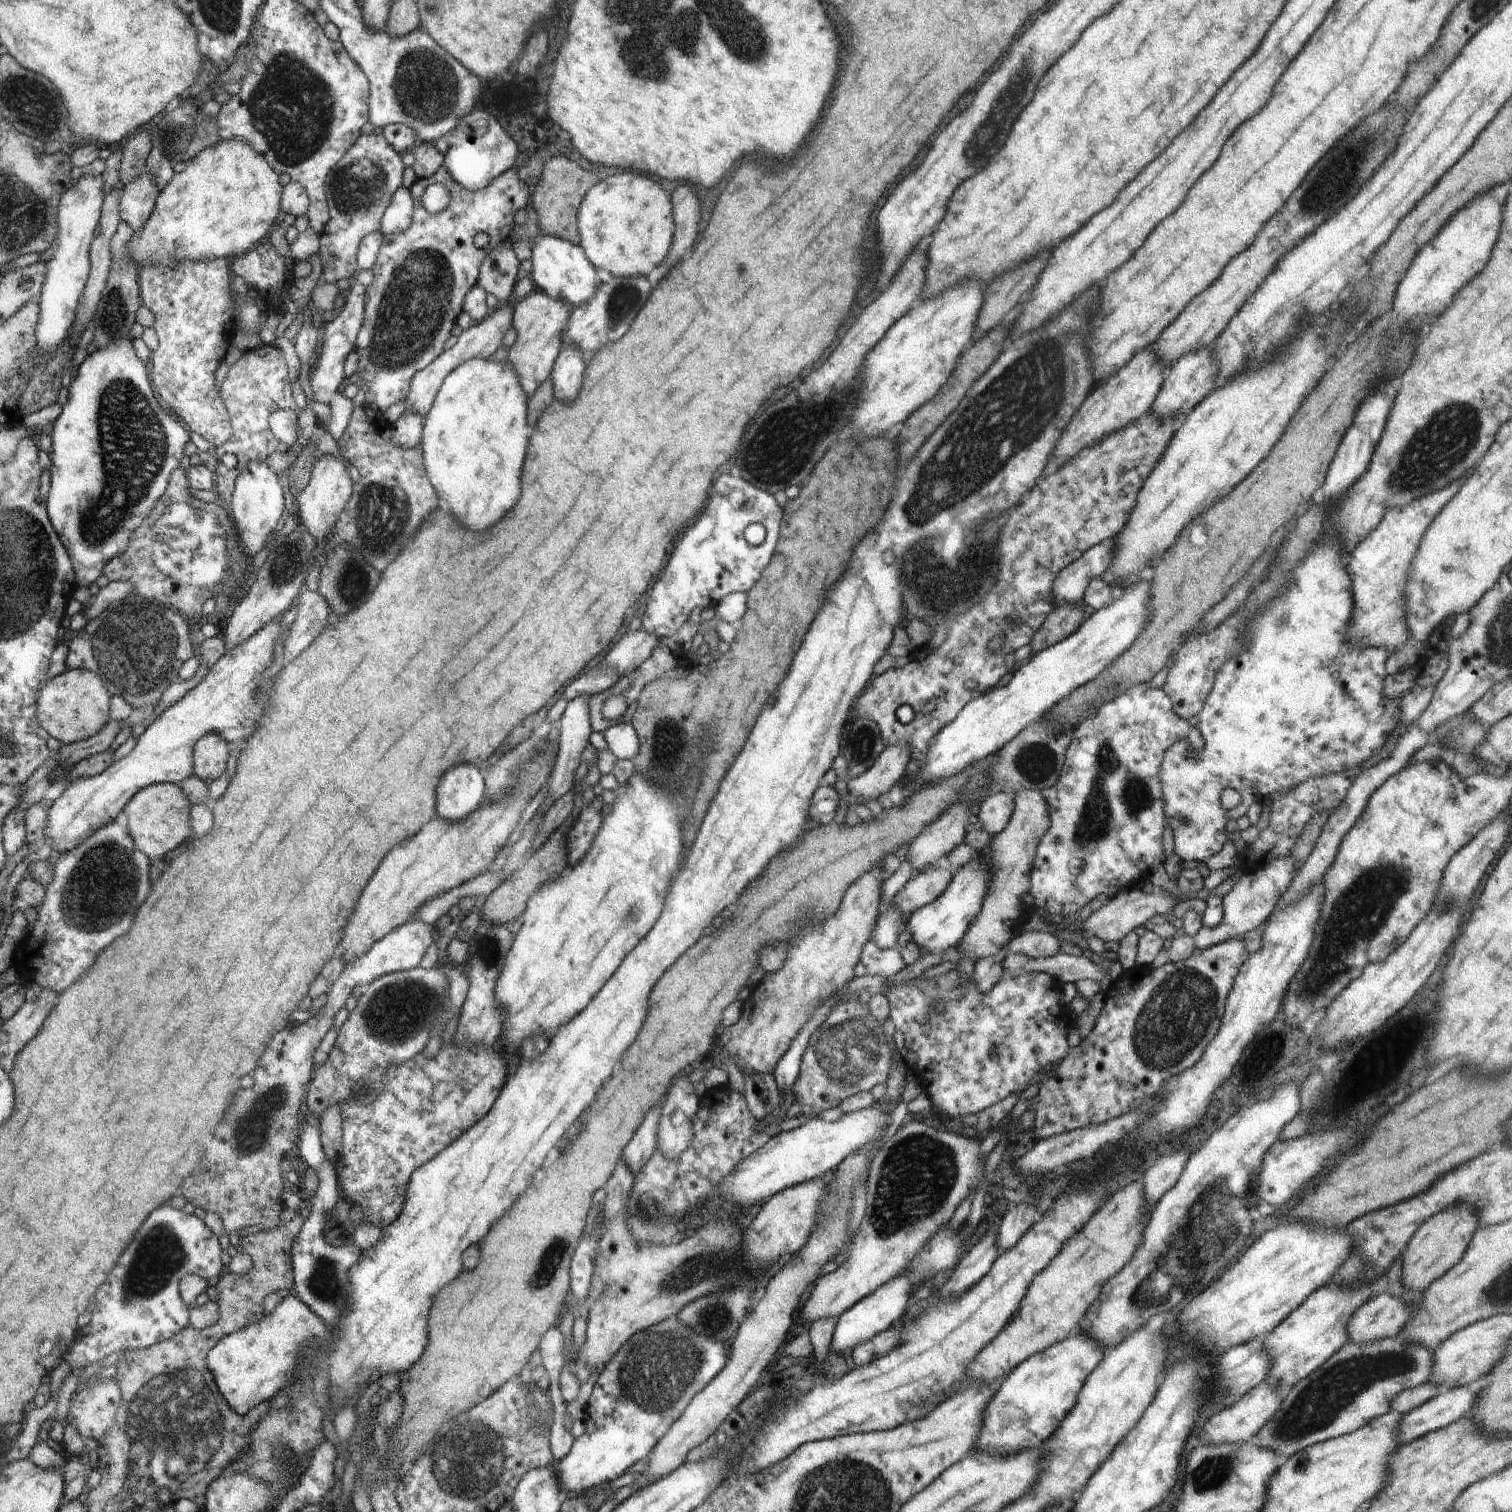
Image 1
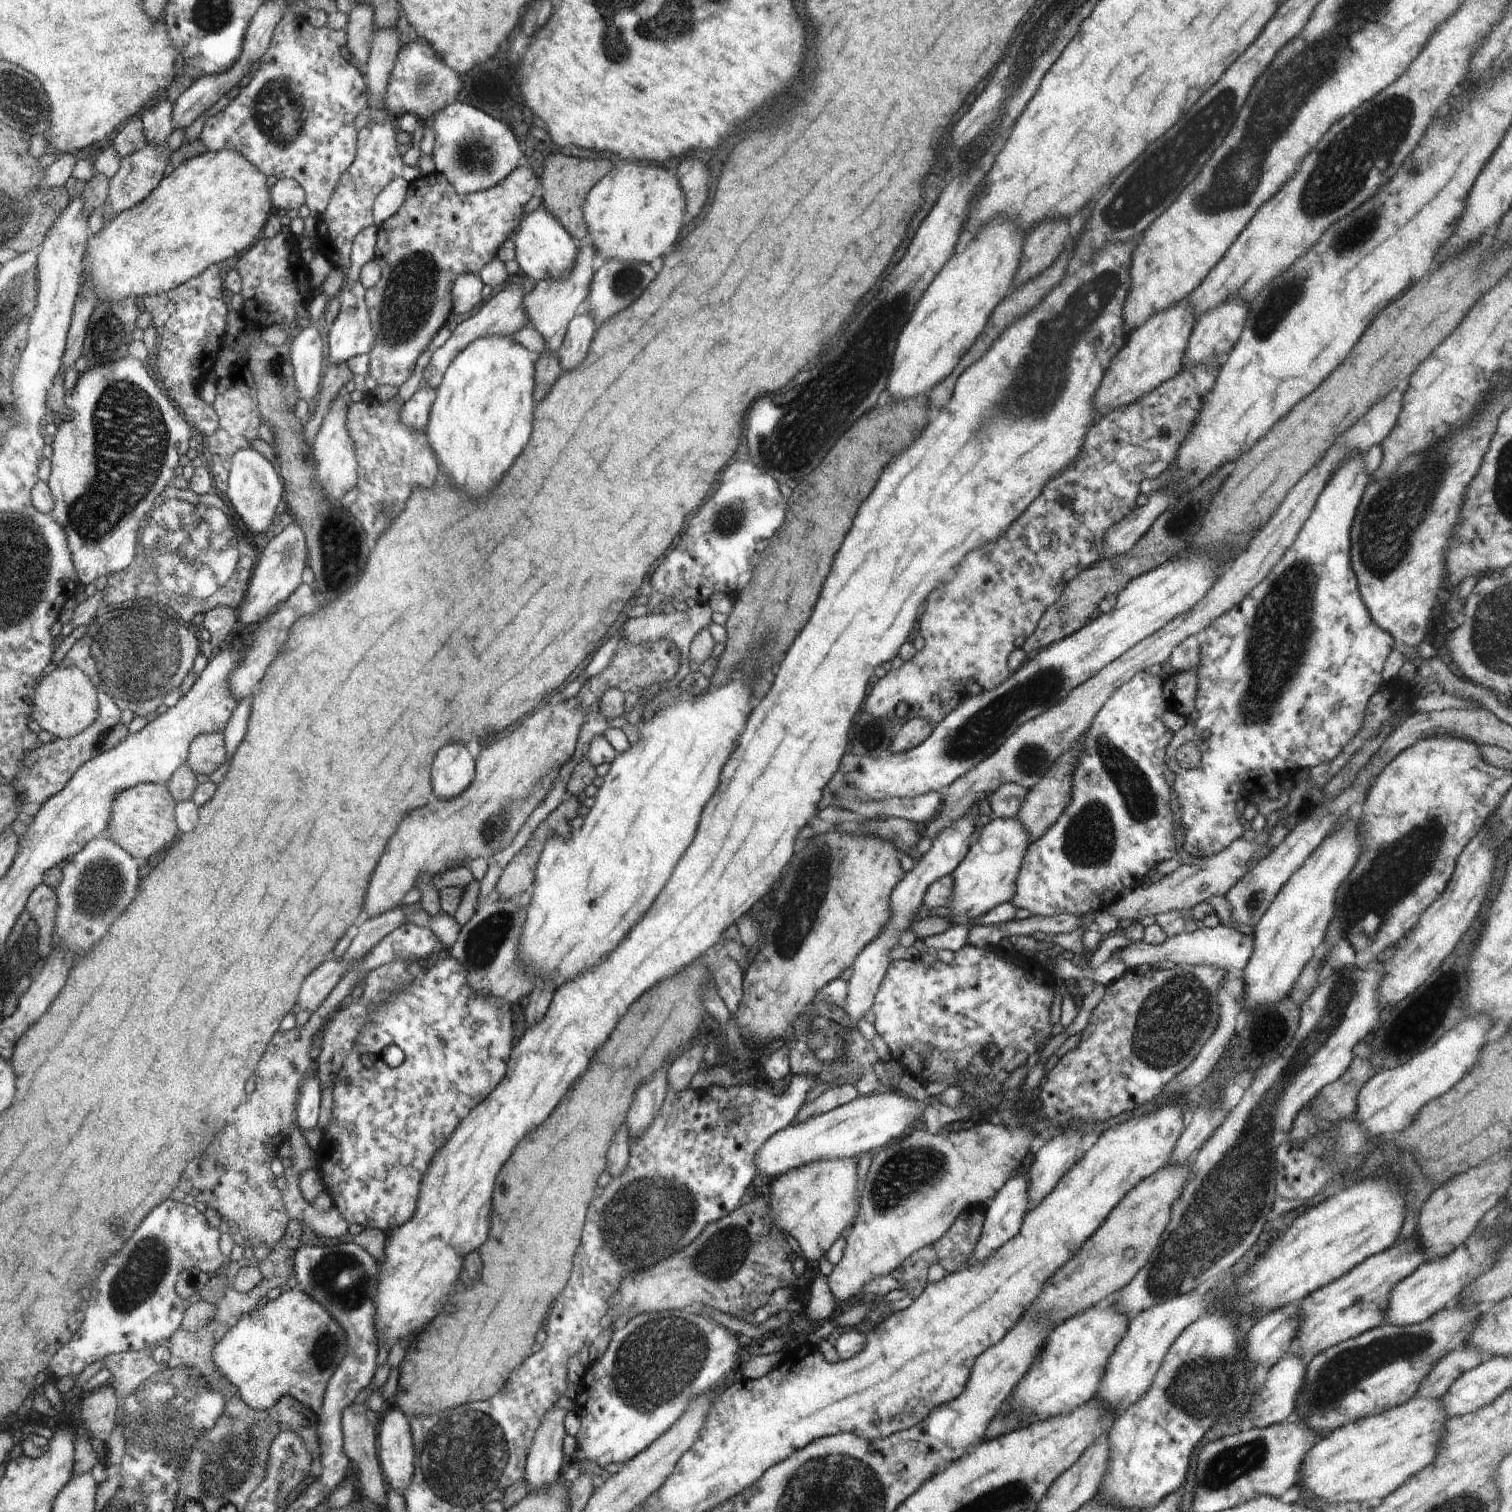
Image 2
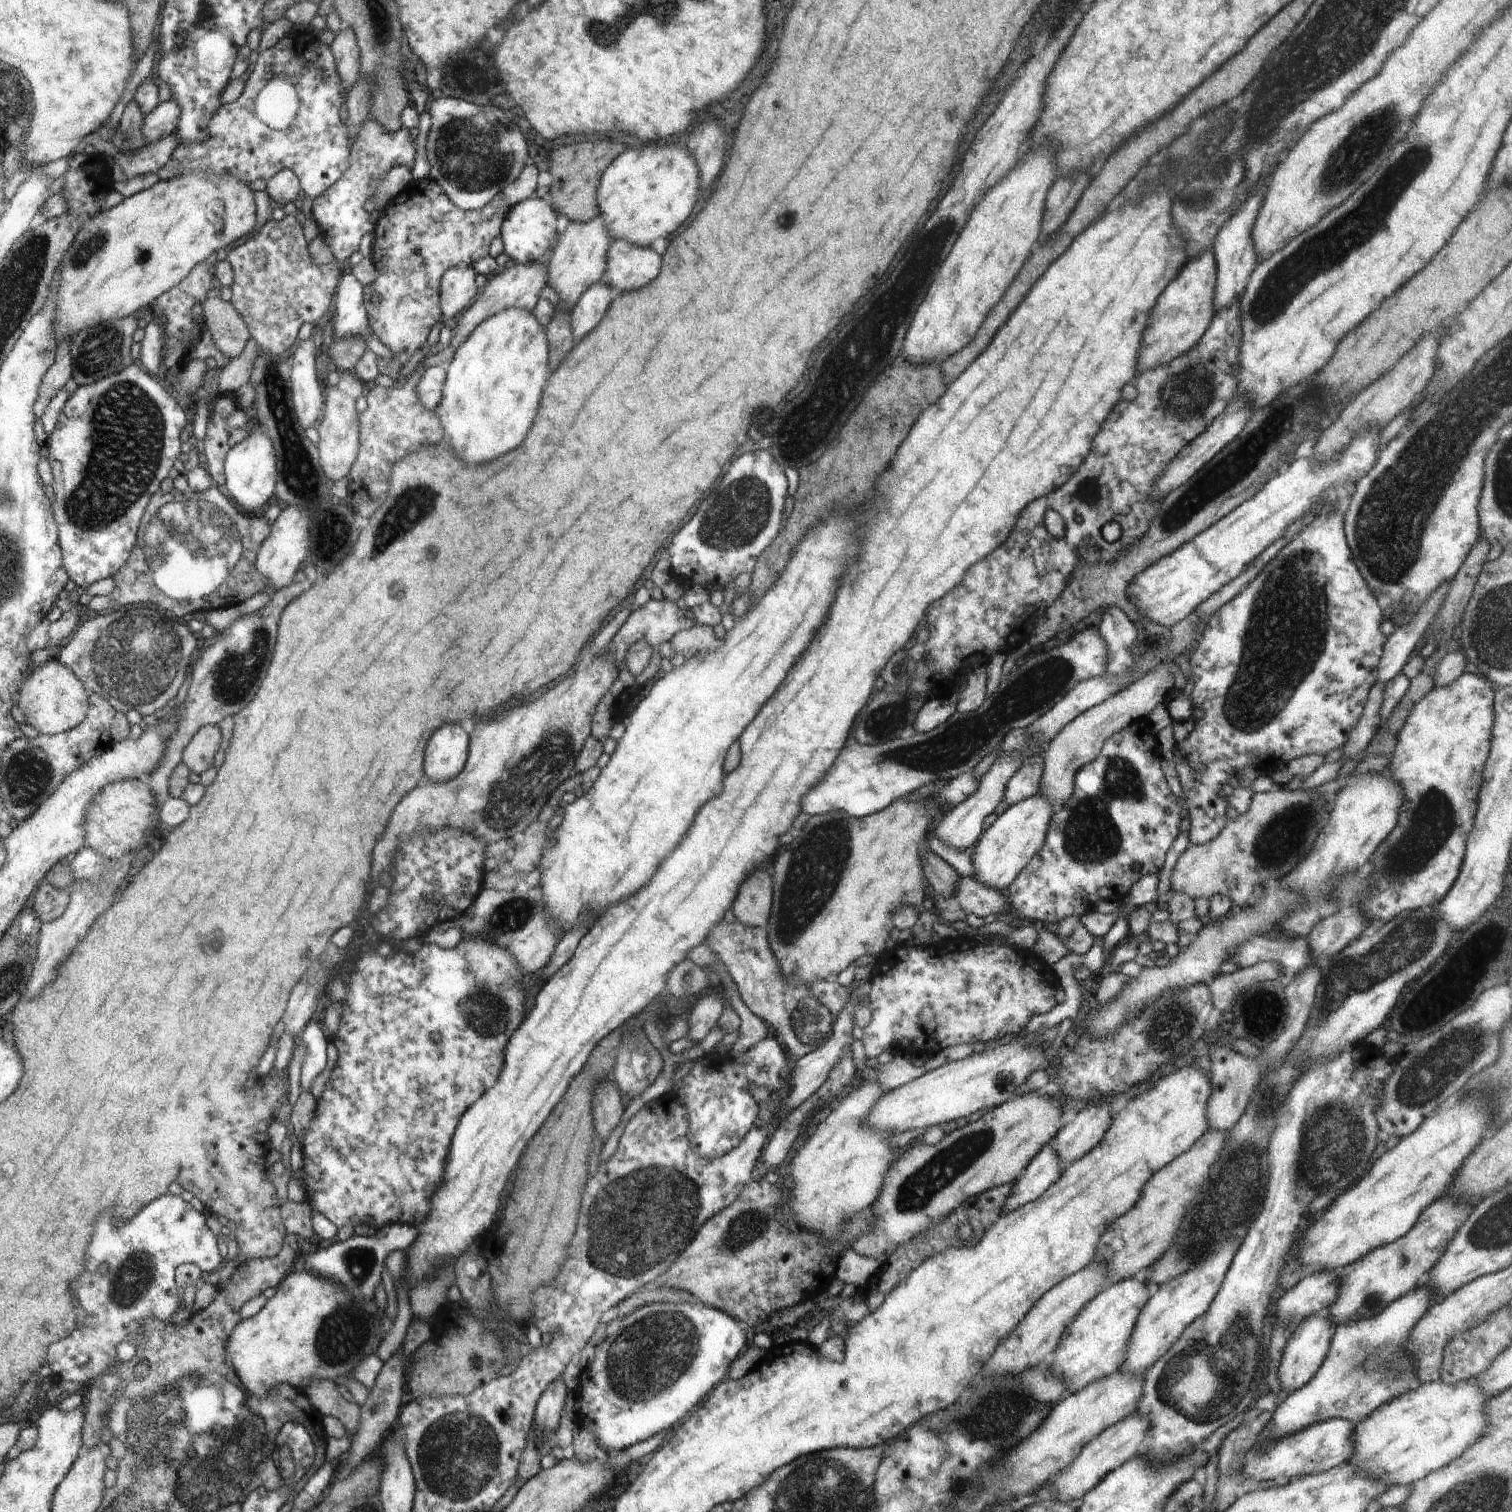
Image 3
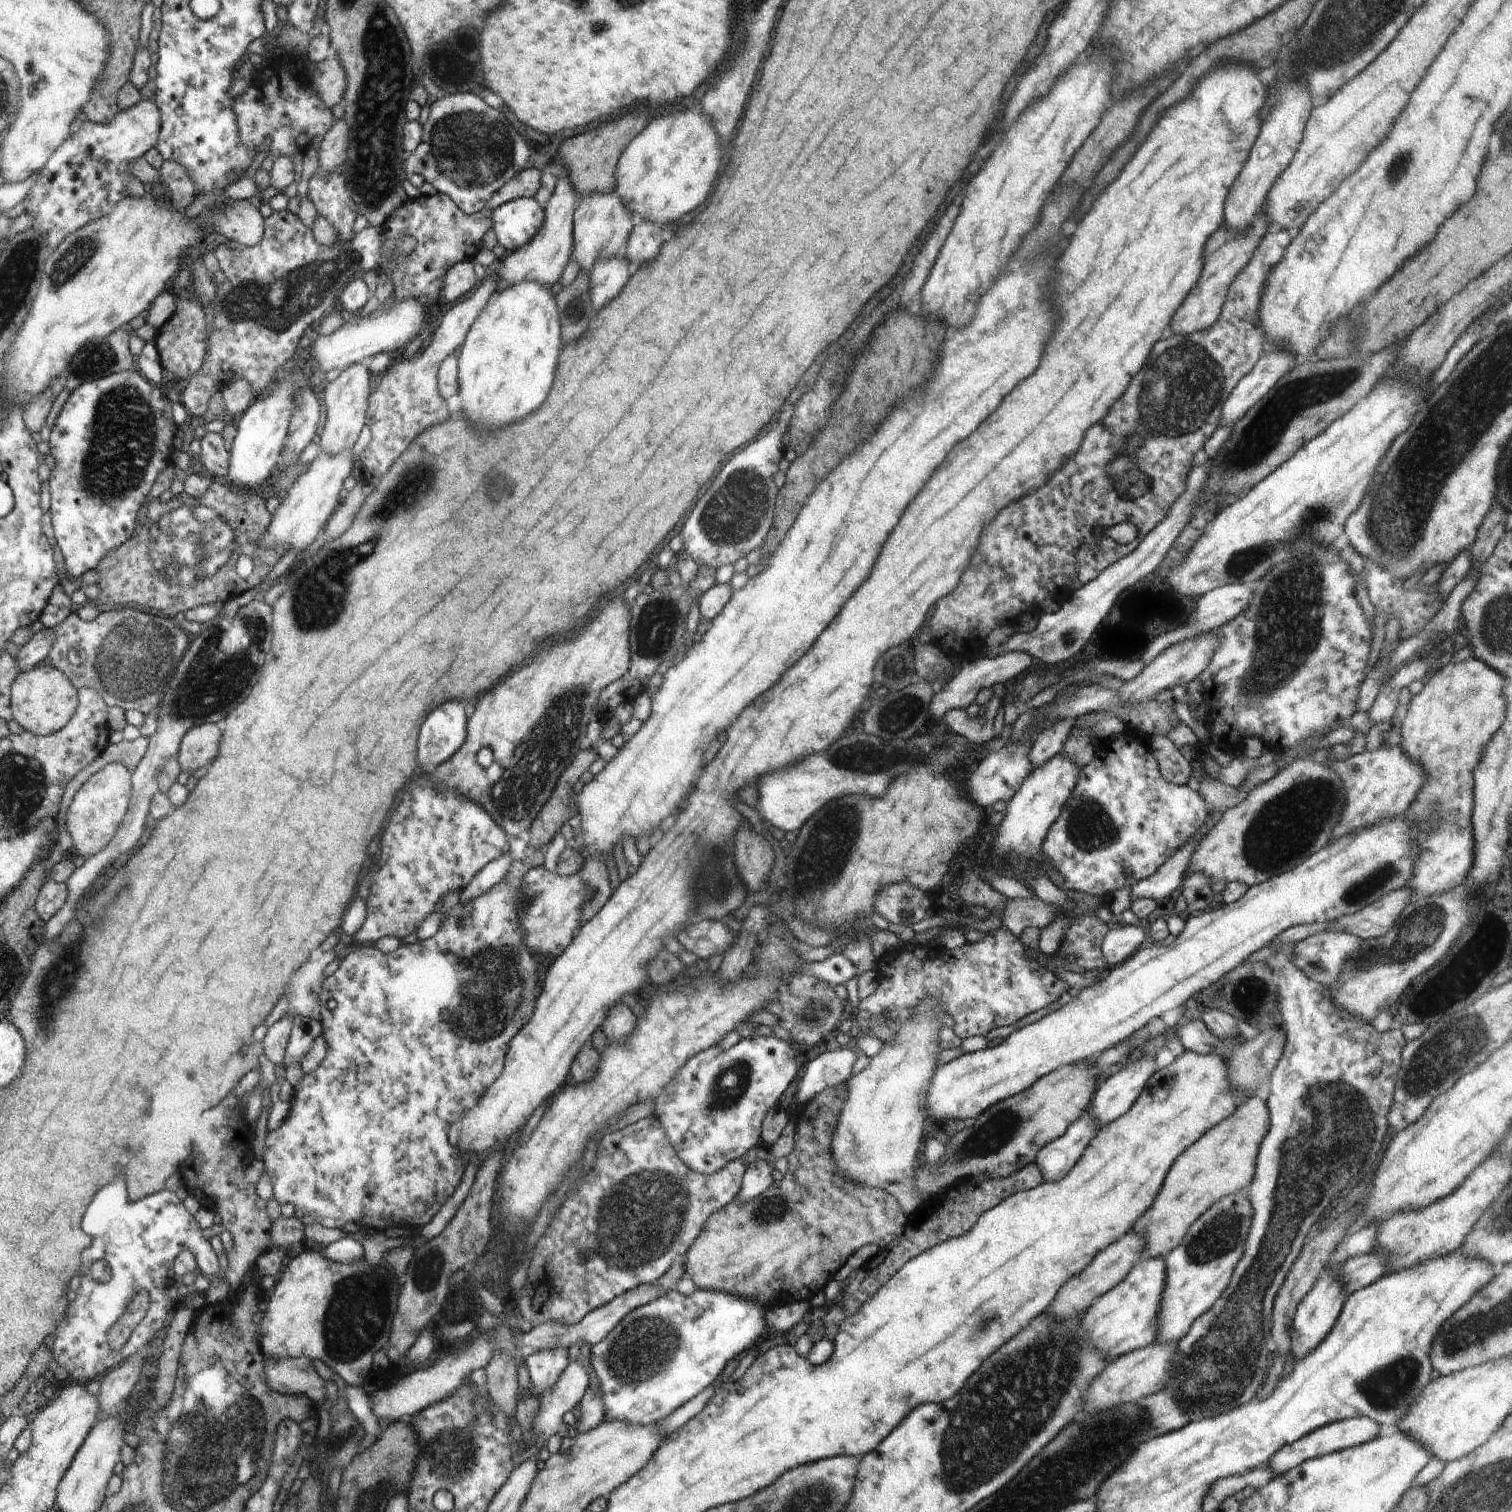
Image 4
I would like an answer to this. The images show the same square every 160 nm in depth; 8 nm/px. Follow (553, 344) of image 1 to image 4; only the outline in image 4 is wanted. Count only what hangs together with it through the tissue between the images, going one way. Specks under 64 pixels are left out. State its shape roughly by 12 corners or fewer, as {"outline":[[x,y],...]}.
{"outline":[[615,191],[576,204],[572,259],[624,257],[633,212]]}

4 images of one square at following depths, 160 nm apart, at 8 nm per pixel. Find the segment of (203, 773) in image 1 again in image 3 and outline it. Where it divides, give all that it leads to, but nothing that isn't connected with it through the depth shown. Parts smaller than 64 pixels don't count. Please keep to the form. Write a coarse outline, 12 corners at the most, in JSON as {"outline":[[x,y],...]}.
{"outline":[[204,725],[185,746],[181,761],[202,774],[220,748],[218,725]]}

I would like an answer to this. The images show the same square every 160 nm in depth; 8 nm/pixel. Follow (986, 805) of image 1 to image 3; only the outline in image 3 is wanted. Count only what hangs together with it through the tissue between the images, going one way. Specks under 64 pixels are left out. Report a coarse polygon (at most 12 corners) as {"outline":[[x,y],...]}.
{"outline":[[1043,752],[1010,777],[1003,800],[1009,805],[1039,792]]}

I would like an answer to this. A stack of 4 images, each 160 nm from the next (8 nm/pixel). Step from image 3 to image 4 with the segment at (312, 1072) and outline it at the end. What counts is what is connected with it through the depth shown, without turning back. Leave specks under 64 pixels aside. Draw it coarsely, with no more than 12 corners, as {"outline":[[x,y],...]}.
{"outline":[[296,1015],[283,1060],[298,1065],[323,1034],[321,1022]]}

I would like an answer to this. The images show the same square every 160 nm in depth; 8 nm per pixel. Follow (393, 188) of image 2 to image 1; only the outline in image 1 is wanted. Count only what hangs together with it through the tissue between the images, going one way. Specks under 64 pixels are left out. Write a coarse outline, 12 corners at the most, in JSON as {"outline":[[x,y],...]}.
{"outline":[[403,185],[380,218],[383,236],[412,224],[415,202]]}

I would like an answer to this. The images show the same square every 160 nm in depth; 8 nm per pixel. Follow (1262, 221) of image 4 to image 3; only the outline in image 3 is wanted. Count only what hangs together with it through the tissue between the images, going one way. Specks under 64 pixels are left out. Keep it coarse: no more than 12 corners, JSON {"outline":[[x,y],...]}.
{"outline":[[1212,249],[1162,291],[1136,374],[1198,344],[1214,317]]}

